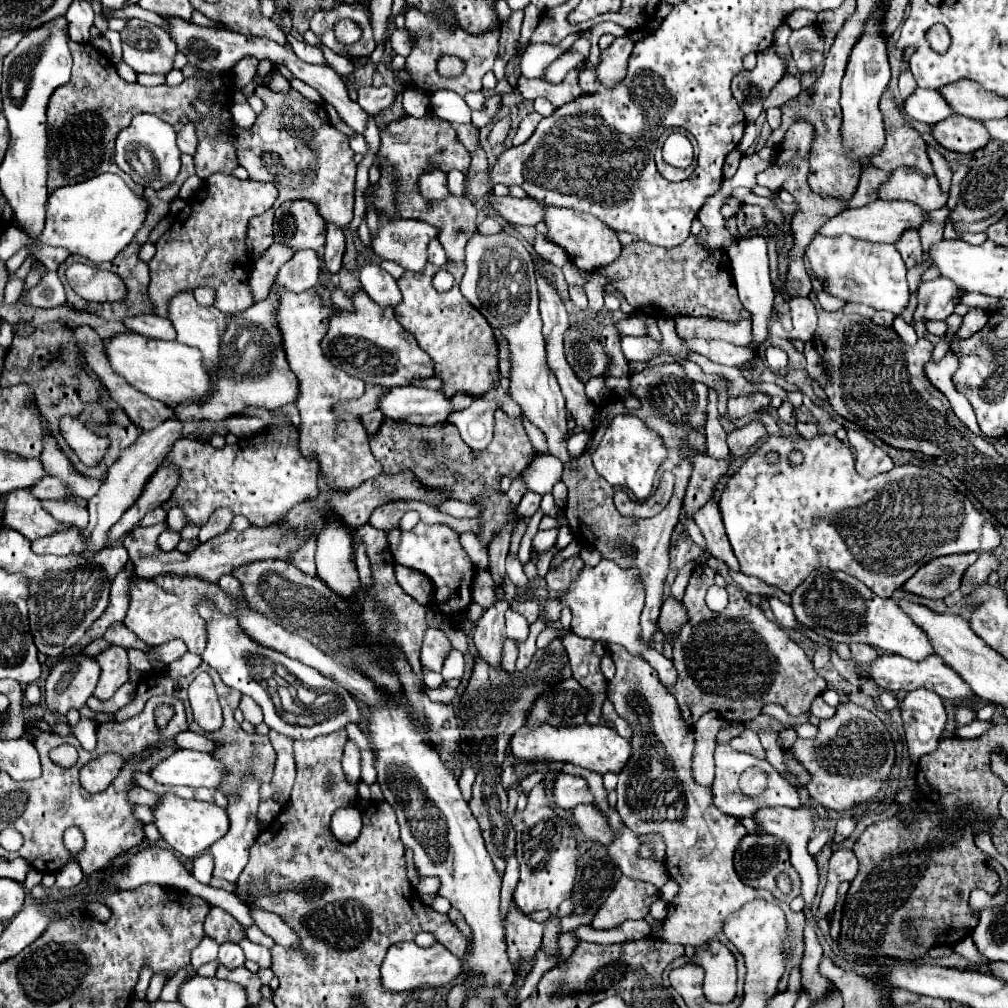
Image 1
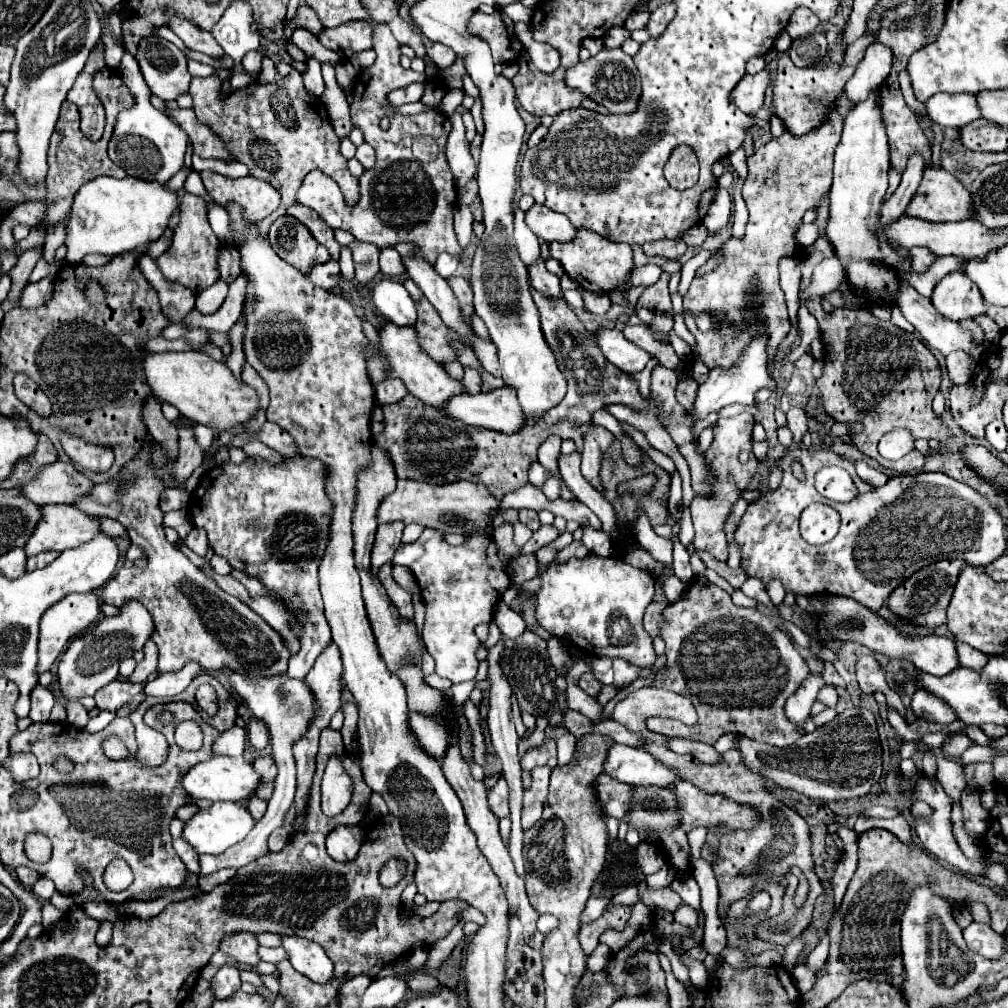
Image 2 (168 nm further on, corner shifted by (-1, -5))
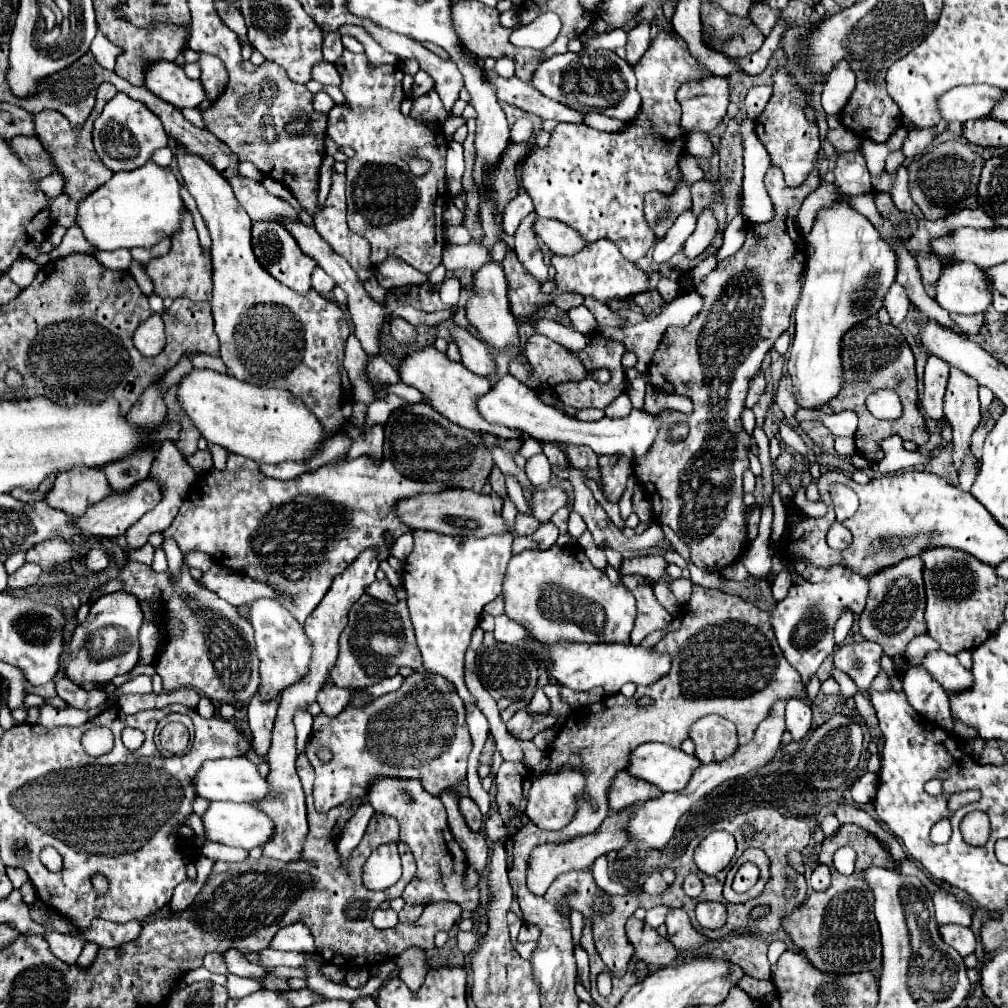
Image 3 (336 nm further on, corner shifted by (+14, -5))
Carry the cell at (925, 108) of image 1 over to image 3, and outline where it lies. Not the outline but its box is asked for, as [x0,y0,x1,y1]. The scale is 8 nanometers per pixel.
[939,84,1005,122]

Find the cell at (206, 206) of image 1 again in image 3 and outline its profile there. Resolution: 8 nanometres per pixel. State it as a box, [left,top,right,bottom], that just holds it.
[147,212,211,302]

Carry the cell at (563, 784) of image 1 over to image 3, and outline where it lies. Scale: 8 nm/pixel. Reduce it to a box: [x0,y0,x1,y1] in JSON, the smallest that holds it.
[609,772,661,812]

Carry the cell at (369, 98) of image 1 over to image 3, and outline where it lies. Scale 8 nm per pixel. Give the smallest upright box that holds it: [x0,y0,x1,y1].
[413,70,435,98]

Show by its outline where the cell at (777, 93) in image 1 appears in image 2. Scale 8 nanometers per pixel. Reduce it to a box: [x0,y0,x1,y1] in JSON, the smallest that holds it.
[774,32,878,136]

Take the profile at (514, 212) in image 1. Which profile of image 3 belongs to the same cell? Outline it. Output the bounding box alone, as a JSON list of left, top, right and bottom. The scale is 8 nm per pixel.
[535,218,585,254]

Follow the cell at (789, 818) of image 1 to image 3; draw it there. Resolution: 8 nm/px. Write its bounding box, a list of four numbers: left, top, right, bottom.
[527,804,643,896]

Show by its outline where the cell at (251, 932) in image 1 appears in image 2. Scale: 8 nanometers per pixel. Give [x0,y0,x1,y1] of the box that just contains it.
[258,946,288,962]

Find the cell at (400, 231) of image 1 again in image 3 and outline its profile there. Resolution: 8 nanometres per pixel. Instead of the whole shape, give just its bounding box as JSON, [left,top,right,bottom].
[451,326,497,376]

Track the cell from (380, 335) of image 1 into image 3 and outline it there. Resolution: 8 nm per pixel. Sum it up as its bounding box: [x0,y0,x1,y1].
[399,348,529,440]

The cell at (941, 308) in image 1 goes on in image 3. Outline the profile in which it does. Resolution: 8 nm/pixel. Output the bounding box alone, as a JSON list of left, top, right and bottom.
[935,262,993,314]

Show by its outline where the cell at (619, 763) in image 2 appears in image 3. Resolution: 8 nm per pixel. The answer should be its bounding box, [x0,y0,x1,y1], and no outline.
[627,744,701,792]

